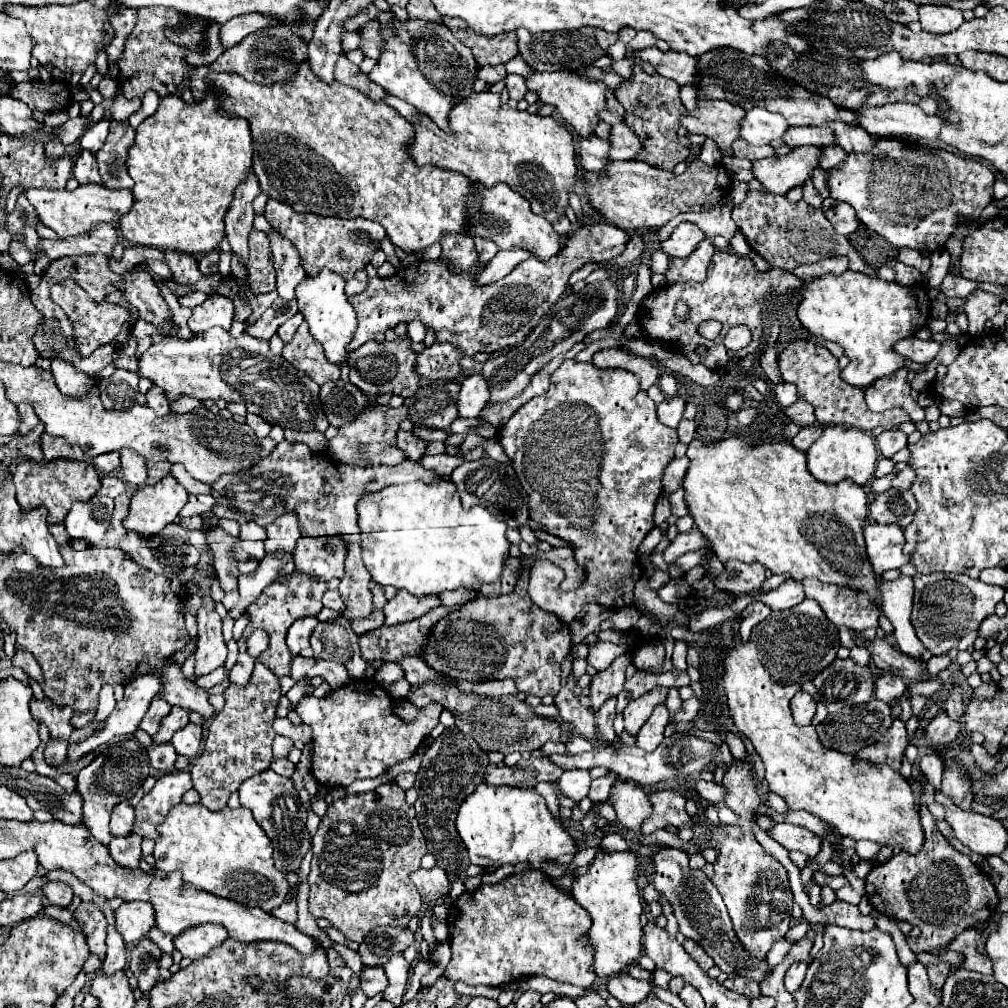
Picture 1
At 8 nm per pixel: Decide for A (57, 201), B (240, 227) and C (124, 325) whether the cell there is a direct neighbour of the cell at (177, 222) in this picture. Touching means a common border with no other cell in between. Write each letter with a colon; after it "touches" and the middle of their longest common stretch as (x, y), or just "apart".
A: touches (130, 207)
B: touches (230, 203)
C: apart

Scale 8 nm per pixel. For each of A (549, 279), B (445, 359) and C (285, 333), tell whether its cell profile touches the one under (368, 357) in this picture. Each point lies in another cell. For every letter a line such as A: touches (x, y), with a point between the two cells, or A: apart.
A: touches (360, 345)
B: touches (414, 367)
C: apart

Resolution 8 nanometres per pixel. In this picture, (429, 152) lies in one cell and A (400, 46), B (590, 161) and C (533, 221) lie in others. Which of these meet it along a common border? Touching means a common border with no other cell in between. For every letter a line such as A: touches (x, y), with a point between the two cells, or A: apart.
A: touches (447, 116)
B: touches (575, 151)
C: touches (516, 192)

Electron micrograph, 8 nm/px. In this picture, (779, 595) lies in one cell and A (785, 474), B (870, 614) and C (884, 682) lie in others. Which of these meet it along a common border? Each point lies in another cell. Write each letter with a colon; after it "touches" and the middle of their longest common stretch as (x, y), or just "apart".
A: touches (795, 580)
B: touches (803, 590)
C: apart

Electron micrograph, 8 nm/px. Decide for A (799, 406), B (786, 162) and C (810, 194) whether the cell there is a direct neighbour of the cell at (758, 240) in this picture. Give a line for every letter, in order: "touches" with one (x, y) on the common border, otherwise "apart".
A: apart
B: touches (775, 194)
C: touches (810, 204)

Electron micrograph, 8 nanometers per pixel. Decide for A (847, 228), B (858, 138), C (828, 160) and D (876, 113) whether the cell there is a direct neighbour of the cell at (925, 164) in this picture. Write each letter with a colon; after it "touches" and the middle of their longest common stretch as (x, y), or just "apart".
A: touches (848, 204)
B: touches (865, 152)
C: touches (838, 163)
D: touches (902, 136)

